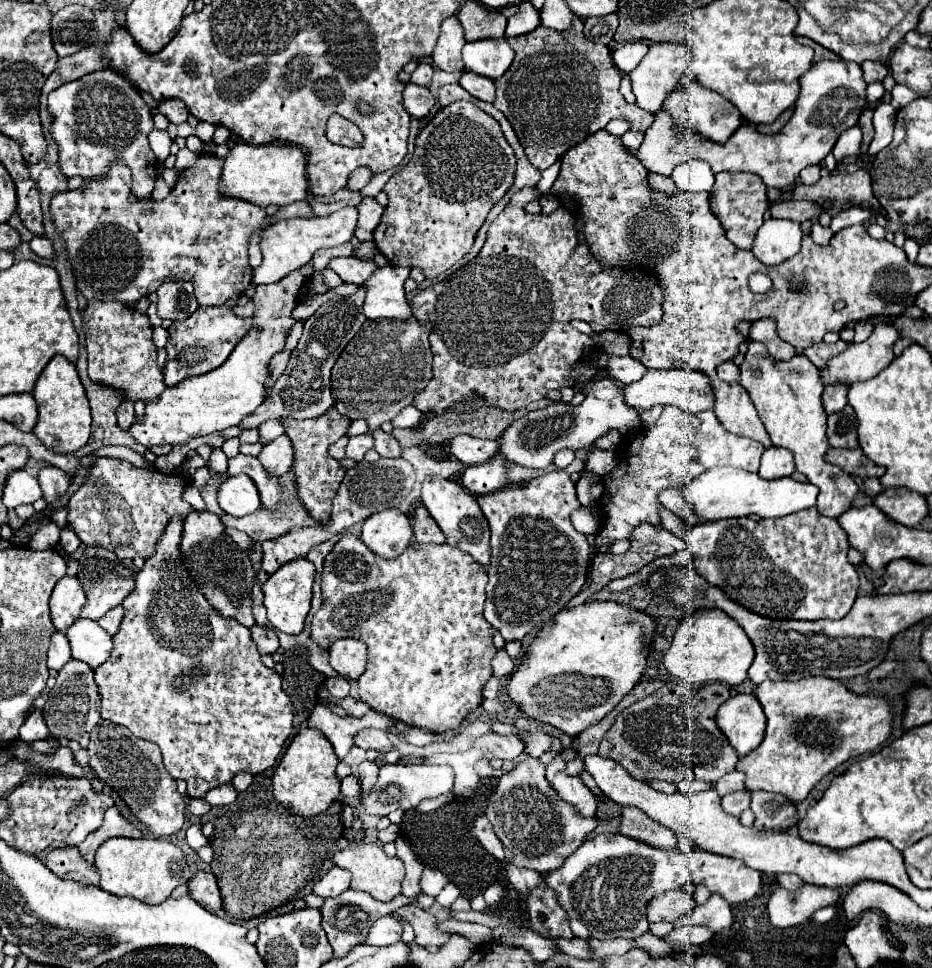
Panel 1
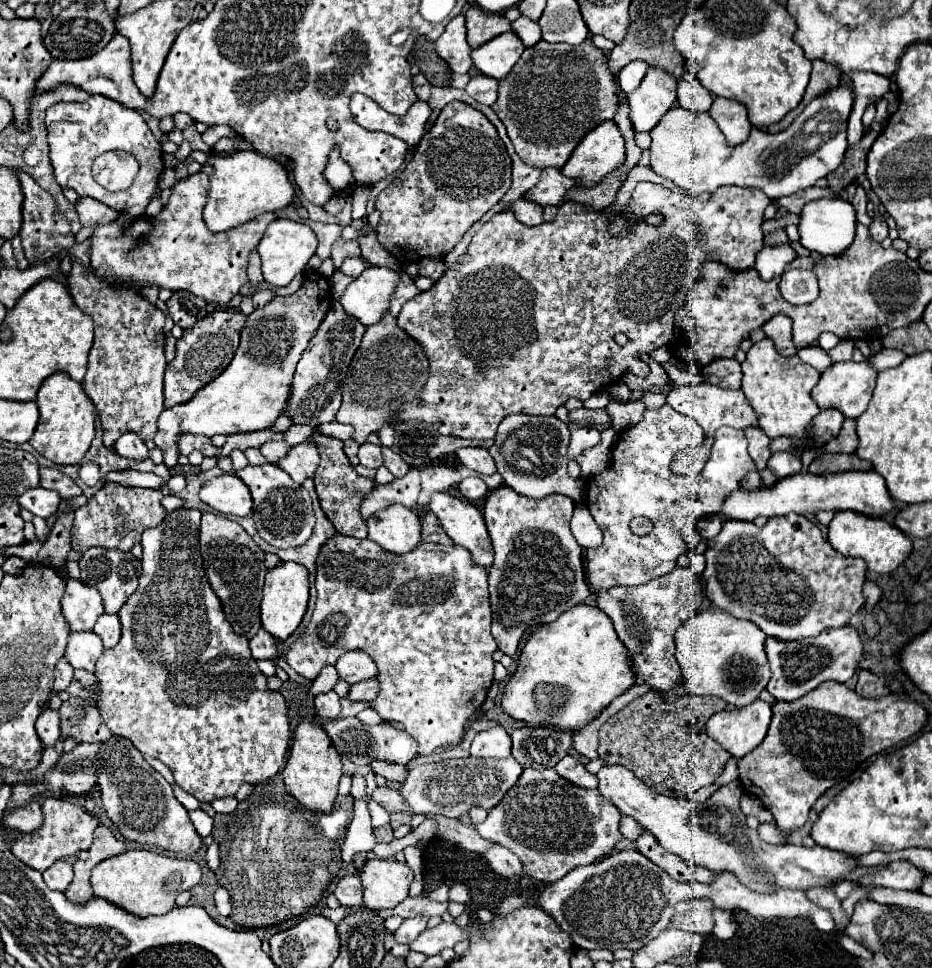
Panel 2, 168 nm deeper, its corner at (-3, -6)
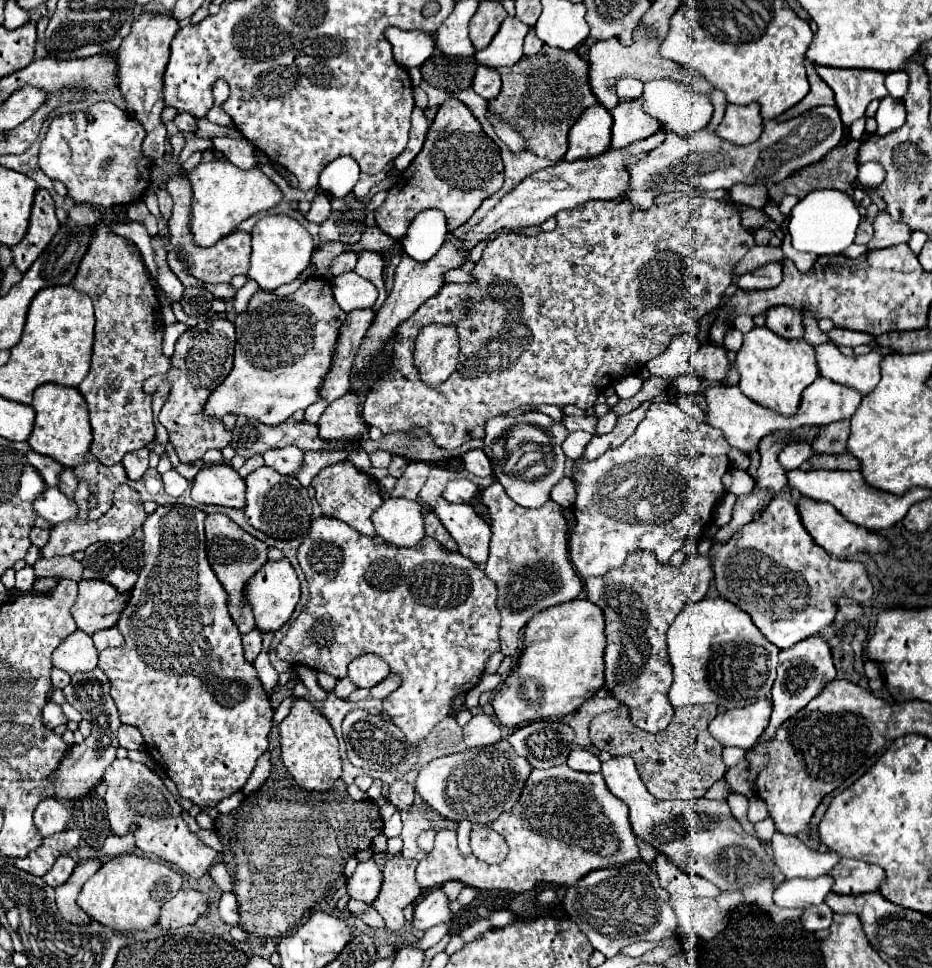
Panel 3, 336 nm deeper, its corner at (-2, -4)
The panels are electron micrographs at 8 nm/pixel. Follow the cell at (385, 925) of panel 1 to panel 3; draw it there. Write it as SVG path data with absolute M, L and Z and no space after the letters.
M442 888L430 890L426 898L422 898L414 908L414 922L412 926L418 930L430 930L432 926L444 924L452 920L450 900Z

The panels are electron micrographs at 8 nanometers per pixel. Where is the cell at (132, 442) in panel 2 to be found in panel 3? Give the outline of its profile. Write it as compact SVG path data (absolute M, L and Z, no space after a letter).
M140 448L140 450L124 456L122 466L124 466L130 480L140 480L142 474L148 470L148 454L150 454L148 448Z

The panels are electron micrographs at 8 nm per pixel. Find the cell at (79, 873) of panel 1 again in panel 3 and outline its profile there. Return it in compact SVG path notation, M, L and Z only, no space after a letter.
M68 854L58 856L56 862L54 862L54 866L52 866L52 870L44 876L46 884L52 886L52 888L64 884L64 882L70 878L70 874L74 872L74 866L76 866L76 862L74 862L72 856L68 856Z

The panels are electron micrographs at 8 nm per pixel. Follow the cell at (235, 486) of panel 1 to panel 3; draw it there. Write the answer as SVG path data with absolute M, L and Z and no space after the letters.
M230 464L204 466L192 484L192 500L200 504L218 504L244 508L246 484Z

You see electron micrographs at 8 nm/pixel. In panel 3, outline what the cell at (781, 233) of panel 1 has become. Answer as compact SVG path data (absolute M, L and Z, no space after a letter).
M778 262L760 266L740 278L736 278L736 288L740 290L770 290L782 282L782 266Z

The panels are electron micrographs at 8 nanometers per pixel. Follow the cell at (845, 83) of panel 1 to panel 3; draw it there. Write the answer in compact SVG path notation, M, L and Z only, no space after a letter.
M818 106L798 118L778 122L764 120L762 136L748 146L738 146L720 136L708 132L706 128L690 138L682 138L674 132L666 132L666 140L648 152L636 164L626 166L630 174L630 186L624 198L636 210L654 206L656 196L666 192L702 192L702 190L726 190L732 184L770 184L780 182L788 174L822 160L834 146L842 140L842 120L836 108Z

